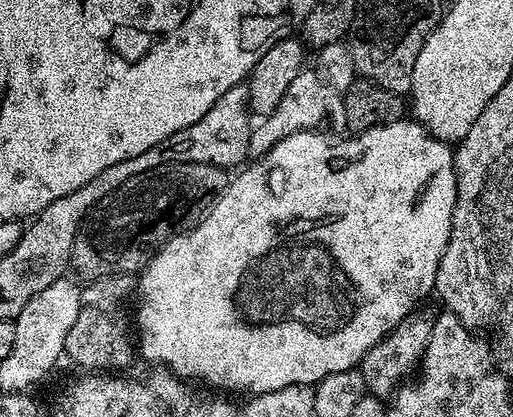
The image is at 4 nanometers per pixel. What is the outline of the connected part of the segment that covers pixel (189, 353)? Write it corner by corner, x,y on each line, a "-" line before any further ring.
402,118
384,124
381,128
368,128
365,132
349,134
346,140
328,140
324,136
324,131
314,130
312,132
296,132
287,138
283,138
283,142
275,142
275,146
271,146
271,150
267,150
267,154
256,157
253,164
246,163
238,176
234,175
227,187
221,191
221,195
217,197
215,203
209,207
209,211
192,225
188,230
172,236
167,243
162,244
157,252
150,258
148,264
145,265
139,276
139,283
135,288
135,340
139,345
139,356
151,363
157,364
162,369
168,370
174,376
186,382
200,382
202,385
208,386
213,390
220,390
225,394
237,394
233,392
249,392
253,396
262,396
264,392
274,392
275,390
283,390
287,386
316,386
320,380
327,378
327,374
335,374
342,372
348,368
357,368
361,360
369,351
371,351
381,339
385,337
395,326
399,326
399,322
405,316
410,315
414,311
413,308
425,295
432,293
435,289
435,278
439,270
439,262
443,258
443,250
447,246
447,242
451,238
451,226
453,225
453,210
455,198
457,197
456,176
453,170
453,154
454,149
450,147
446,141
437,140
429,134
429,129
423,124
418,124
412,118

